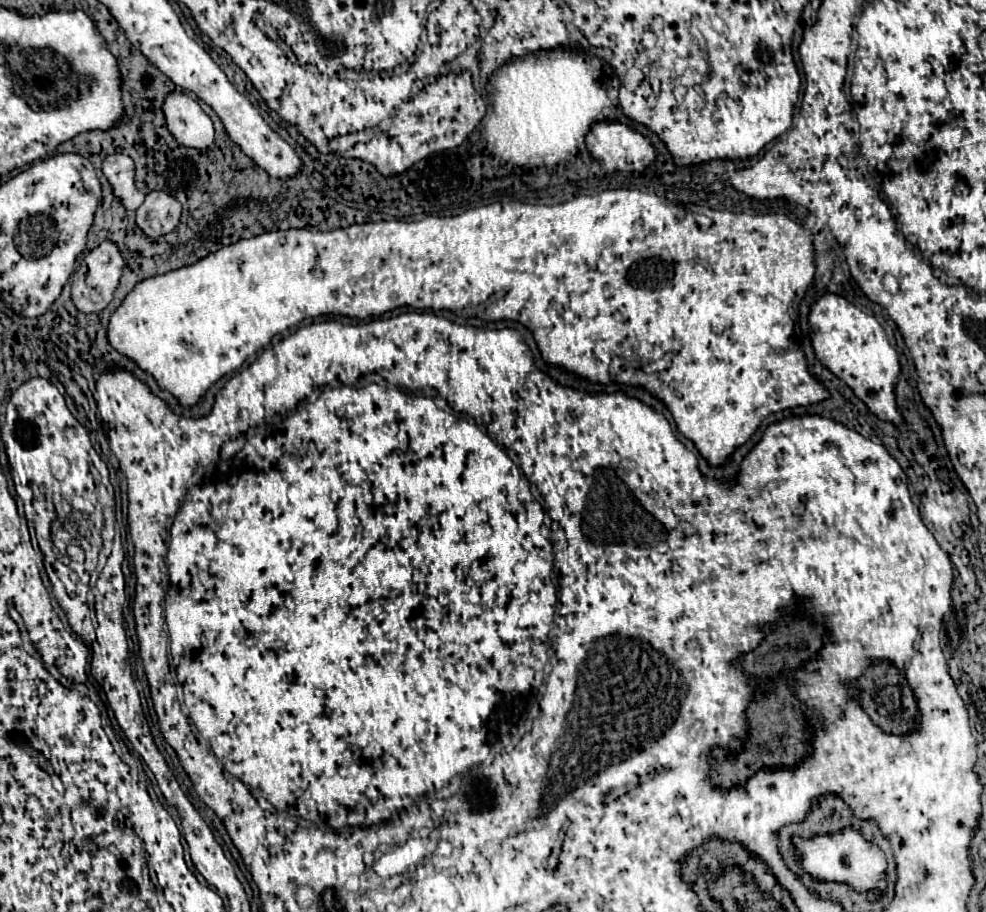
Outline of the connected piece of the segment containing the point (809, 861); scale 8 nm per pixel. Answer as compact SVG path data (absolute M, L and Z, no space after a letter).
M853 827L835 835L825 835L825 837L813 837L813 839L799 839L795 837L797 851L803 857L803 867L811 875L815 875L821 881L851 881L851 885L859 891L875 889L879 893L885 891L887 881L885 881L885 855L883 851L865 841L863 835Z

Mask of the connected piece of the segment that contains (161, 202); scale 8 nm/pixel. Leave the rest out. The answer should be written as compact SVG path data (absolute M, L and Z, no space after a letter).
M151 191L137 209L137 225L149 237L163 237L171 233L177 227L179 217L181 203L165 191Z

